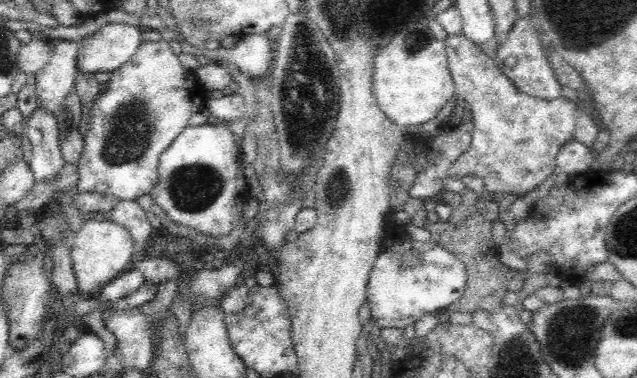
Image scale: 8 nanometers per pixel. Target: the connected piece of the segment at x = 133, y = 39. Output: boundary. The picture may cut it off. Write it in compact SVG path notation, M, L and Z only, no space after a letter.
M109 23L80 40L76 55L79 73L115 72L137 51L143 28Z

